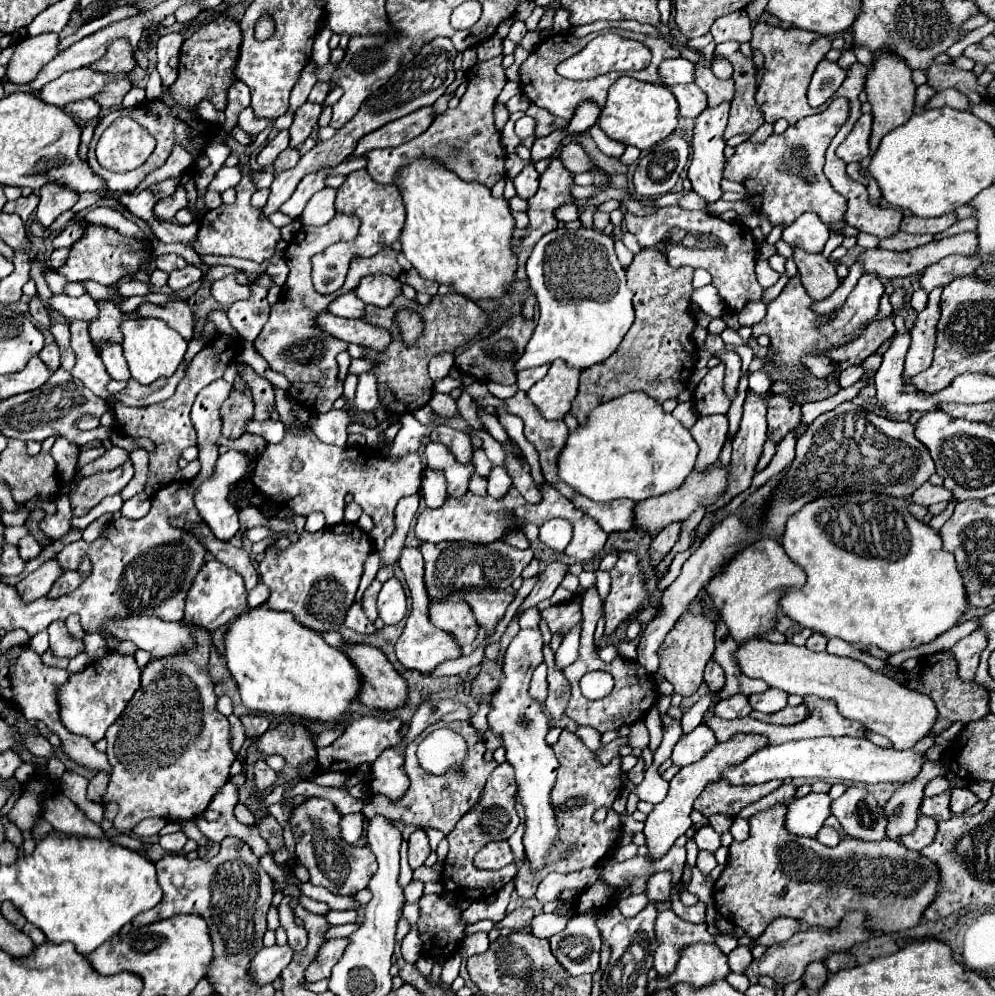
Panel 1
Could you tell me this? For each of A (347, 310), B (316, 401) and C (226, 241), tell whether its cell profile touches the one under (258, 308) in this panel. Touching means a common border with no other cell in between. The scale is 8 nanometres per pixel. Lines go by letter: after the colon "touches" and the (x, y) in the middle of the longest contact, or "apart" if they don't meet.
A: apart
B: touches (264, 324)
C: apart

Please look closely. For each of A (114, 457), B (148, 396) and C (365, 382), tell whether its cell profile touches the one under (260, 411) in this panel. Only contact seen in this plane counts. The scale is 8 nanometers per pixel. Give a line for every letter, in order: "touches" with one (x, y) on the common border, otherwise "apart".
A: apart
B: apart
C: apart

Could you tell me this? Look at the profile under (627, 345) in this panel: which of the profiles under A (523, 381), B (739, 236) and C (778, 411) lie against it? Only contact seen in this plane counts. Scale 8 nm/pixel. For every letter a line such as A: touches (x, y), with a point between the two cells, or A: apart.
A: apart
B: touches (667, 258)
C: apart

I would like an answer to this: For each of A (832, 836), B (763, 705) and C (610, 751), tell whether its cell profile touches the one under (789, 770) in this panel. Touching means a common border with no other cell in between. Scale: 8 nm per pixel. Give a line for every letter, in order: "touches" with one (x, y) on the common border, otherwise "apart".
A: apart
B: apart
C: apart

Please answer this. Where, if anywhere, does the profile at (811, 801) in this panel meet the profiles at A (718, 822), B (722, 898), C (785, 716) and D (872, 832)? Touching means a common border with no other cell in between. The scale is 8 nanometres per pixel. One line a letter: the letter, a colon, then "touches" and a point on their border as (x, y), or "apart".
A: apart
B: touches (793, 833)
C: apart
D: touches (830, 807)

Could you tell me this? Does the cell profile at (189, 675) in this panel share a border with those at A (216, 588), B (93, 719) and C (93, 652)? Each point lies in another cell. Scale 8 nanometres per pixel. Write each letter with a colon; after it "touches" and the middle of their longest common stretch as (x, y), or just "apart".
A: touches (201, 626)
B: touches (127, 703)
C: apart

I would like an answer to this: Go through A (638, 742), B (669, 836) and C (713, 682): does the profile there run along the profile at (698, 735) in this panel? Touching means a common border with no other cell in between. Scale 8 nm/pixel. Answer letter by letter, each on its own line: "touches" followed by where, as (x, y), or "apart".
A: apart
B: touches (701, 757)
C: apart

